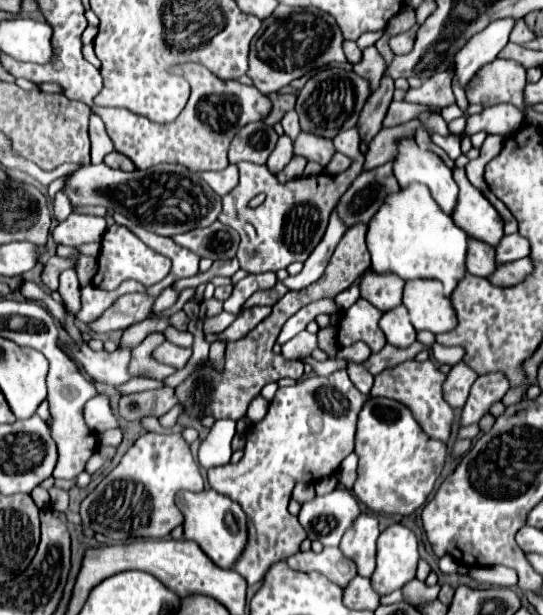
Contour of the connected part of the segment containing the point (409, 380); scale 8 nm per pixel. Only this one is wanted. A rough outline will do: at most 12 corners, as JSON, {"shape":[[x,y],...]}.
{"shape":[[430,360],[374,376],[370,396],[410,408],[430,438],[446,442],[454,410],[446,376]]}

